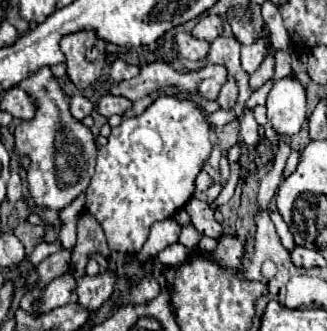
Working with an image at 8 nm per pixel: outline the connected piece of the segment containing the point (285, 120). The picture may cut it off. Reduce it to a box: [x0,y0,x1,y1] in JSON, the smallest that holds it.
[268,76,306,136]

